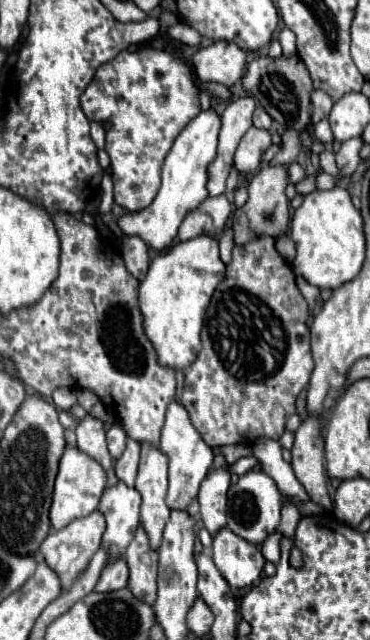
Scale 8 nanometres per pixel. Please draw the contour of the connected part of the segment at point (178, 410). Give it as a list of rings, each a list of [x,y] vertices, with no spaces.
[[[176,399],[168,405],[166,423],[162,427],[162,437],[160,437],[160,449],[168,455],[168,481],[170,483],[168,483],[166,503],[170,509],[186,509],[196,499],[198,487],[212,467],[214,453],[212,453],[212,447],[206,445],[206,441],[194,427],[186,407],[178,403]]]

